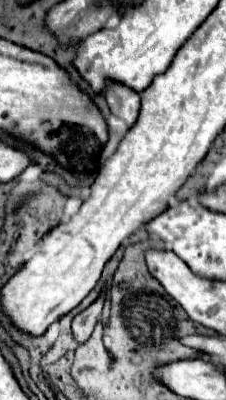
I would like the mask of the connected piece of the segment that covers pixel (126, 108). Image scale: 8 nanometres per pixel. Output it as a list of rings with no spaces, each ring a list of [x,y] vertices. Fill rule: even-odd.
[[[110,85],[106,89],[106,101],[114,117],[122,119],[128,127],[132,127],[140,113],[140,95],[132,93],[124,85]]]

